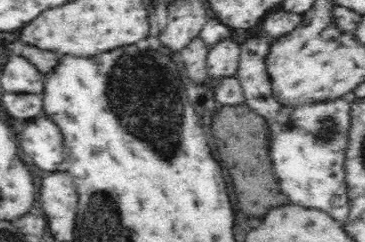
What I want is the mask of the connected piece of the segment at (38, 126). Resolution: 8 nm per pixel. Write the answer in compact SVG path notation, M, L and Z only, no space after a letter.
M34 119L20 133L20 149L44 171L56 171L62 163L62 135L48 119Z

